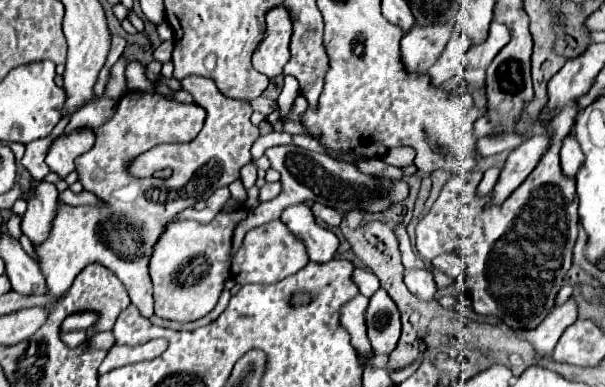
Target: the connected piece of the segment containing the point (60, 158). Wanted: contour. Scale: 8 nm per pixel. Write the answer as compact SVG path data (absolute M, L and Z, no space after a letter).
M90 130L72 132L70 136L60 136L54 140L54 144L48 150L46 164L50 166L50 172L58 174L60 180L64 180L74 170L74 160L88 152L94 144L94 136Z

